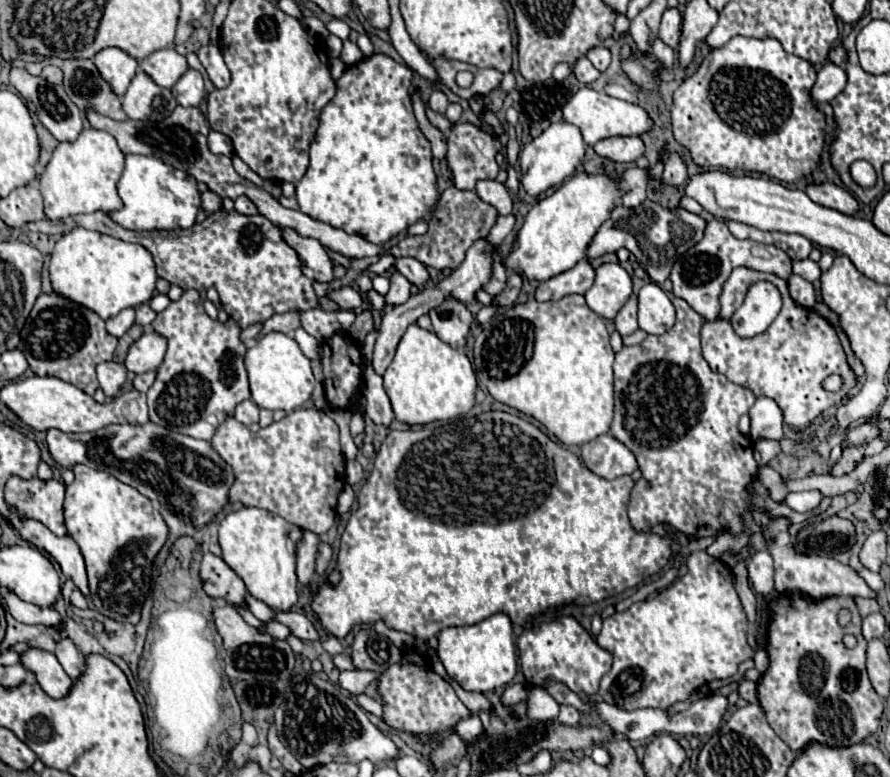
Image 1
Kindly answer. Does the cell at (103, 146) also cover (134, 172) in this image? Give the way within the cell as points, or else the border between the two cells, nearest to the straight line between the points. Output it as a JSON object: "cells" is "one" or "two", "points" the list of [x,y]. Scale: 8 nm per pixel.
{"cells":"two","points":[[110,213],[121,210],[124,207],[124,202],[122,202],[117,191],[117,183],[120,181],[125,168],[125,155]]}

